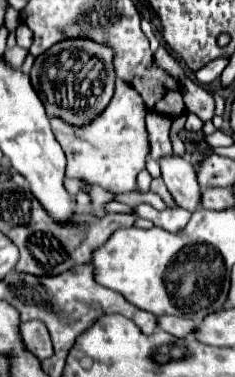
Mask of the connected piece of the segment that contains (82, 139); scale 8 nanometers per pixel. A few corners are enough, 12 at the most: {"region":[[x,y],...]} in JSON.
{"region":[[123,80],[83,128],[51,118],[67,178],[137,190],[147,108]]}

